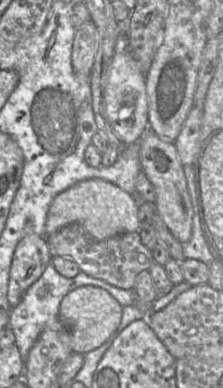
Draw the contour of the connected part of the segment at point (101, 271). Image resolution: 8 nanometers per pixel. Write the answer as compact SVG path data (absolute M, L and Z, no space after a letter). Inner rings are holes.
M69 224L46 236L46 239L52 257L71 258L85 274L126 290L134 290L138 274L148 271L154 263L152 250L142 244L139 232L97 239L81 225Z

